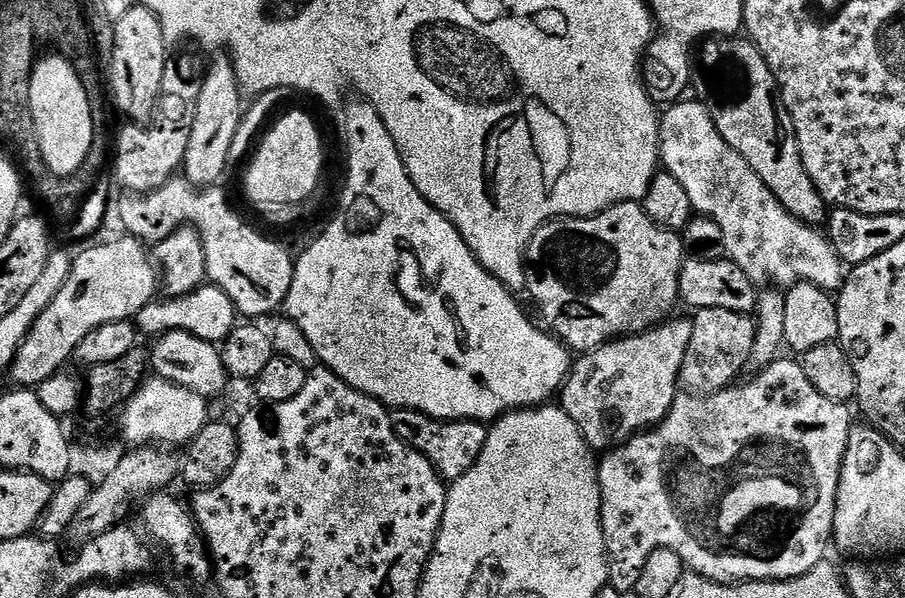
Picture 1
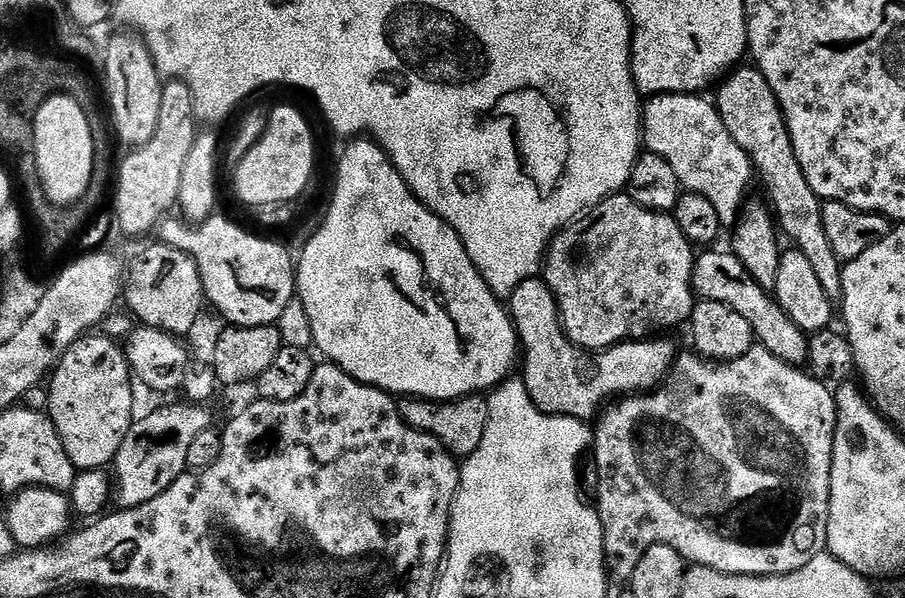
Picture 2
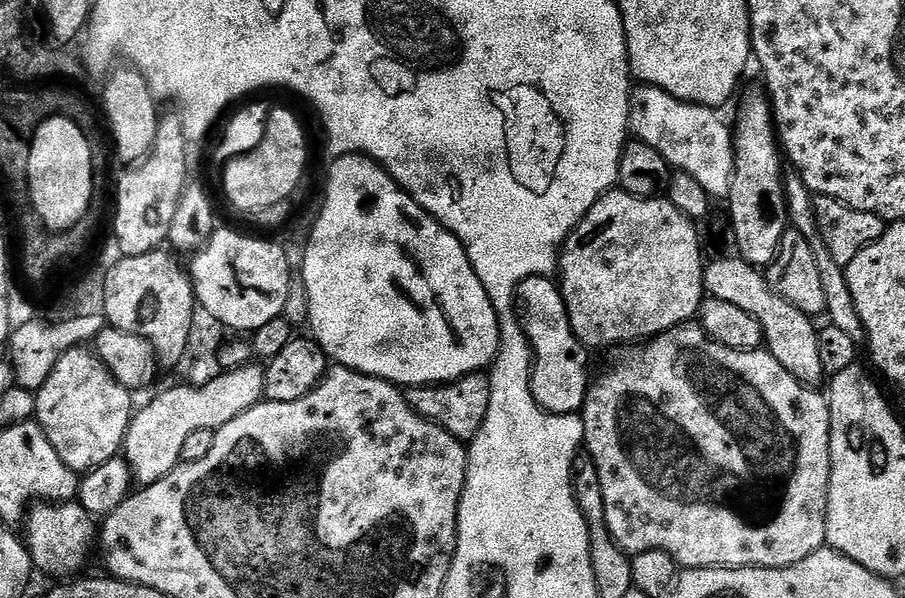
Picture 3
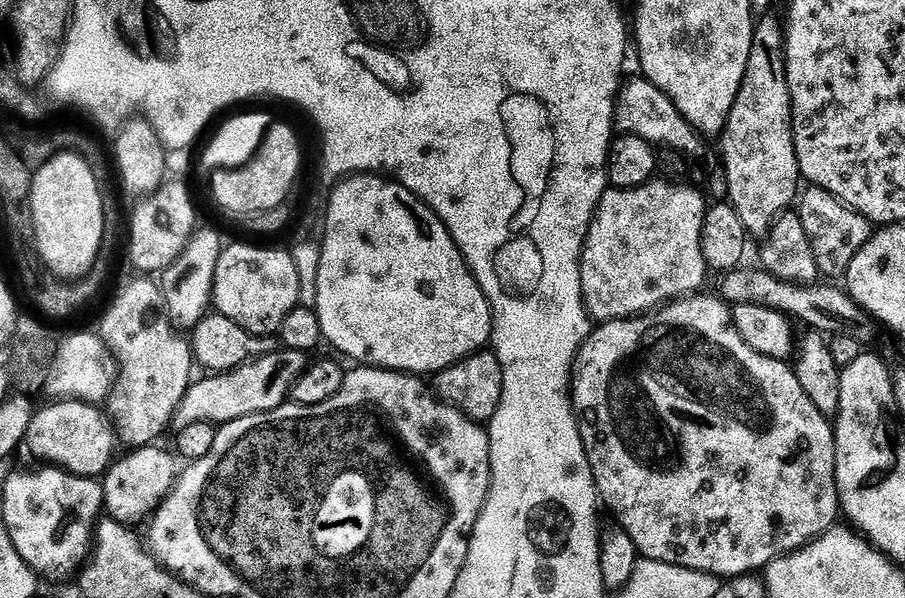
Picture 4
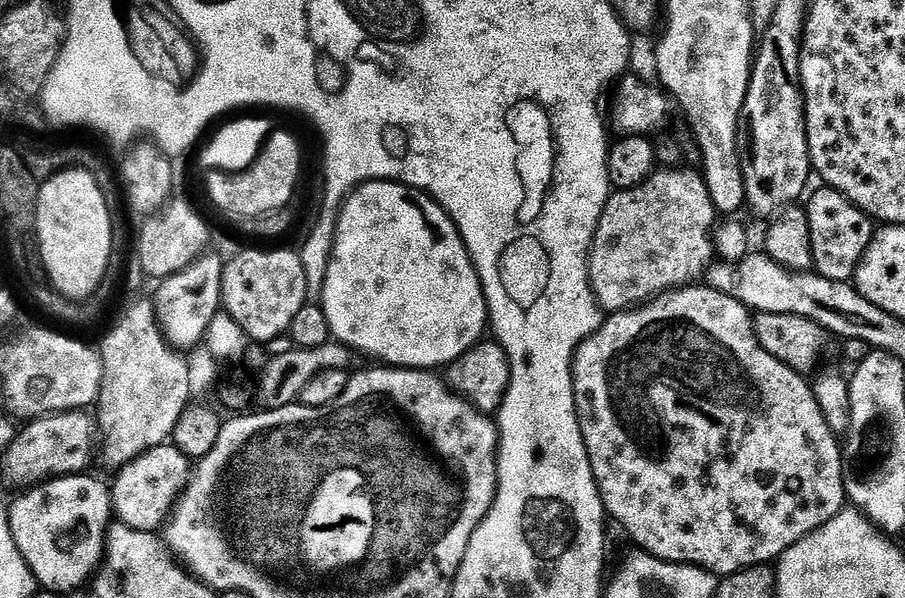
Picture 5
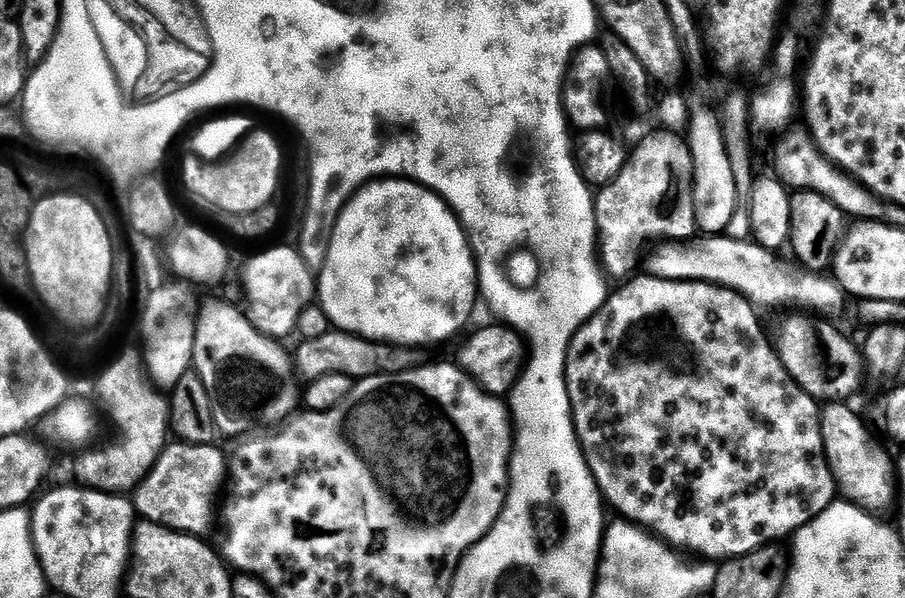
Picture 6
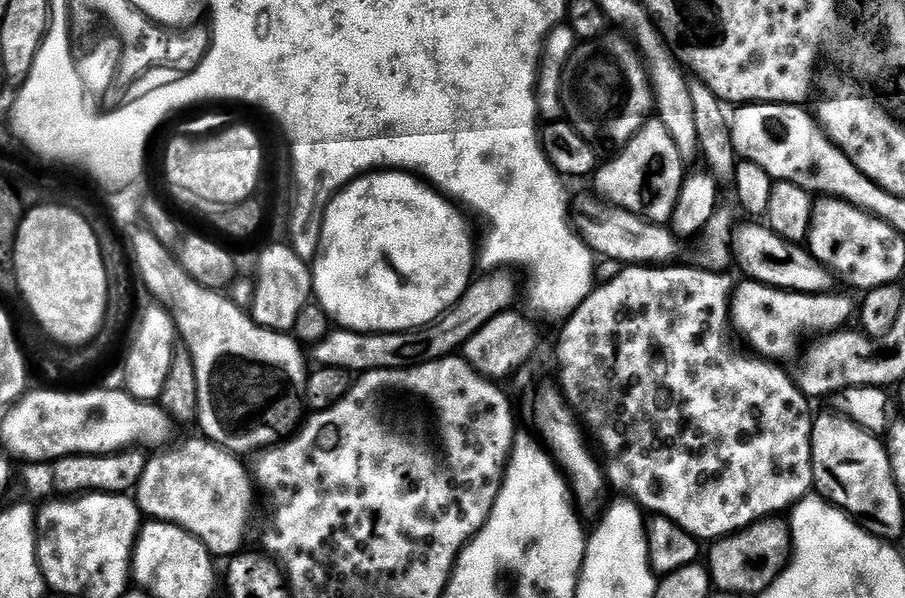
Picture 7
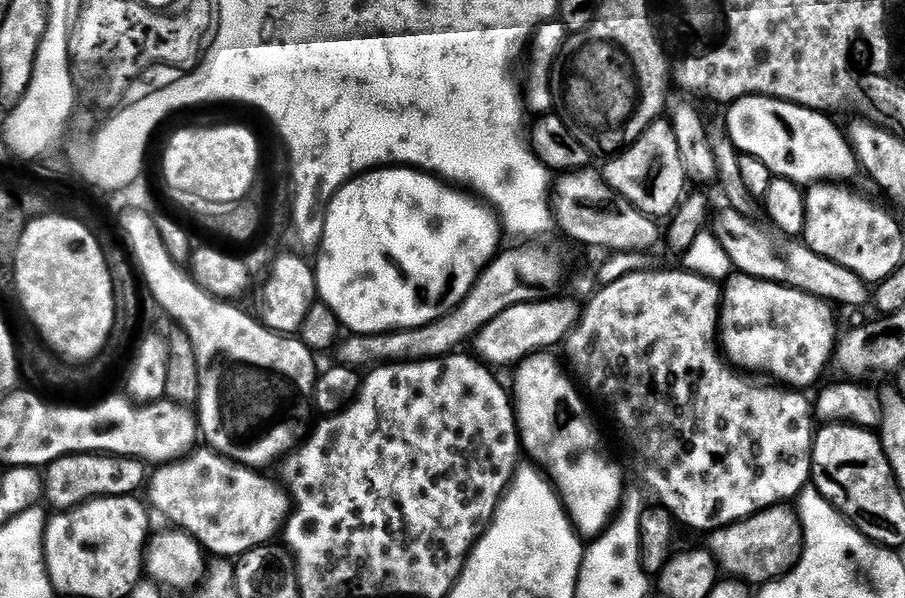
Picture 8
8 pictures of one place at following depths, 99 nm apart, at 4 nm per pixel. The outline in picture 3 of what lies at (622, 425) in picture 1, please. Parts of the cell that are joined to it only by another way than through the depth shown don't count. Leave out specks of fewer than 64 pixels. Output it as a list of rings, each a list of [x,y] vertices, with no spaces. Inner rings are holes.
[[[531,276],[516,285],[516,306],[522,310],[524,332],[534,349],[532,393],[544,411],[553,416],[576,414],[588,397],[589,349],[578,339],[568,320],[568,303],[559,283],[552,276]]]

